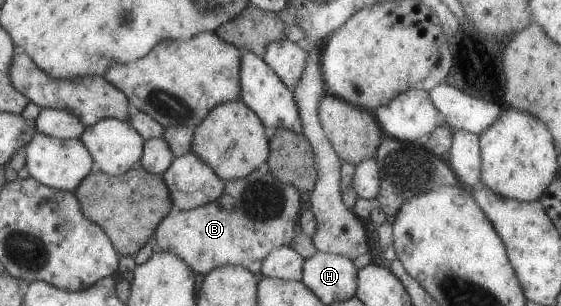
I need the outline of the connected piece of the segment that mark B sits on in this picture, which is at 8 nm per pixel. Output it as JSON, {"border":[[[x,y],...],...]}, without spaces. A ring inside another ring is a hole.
{"border":[[[257,169],[248,177],[226,181],[224,195],[219,201],[189,211],[171,212],[158,224],[154,244],[165,252],[180,256],[199,277],[223,265],[239,265],[256,275],[262,272],[262,262],[270,252],[291,246],[293,238],[299,231],[296,222],[300,210],[300,192],[295,187],[283,184],[270,172],[263,174]]]}

